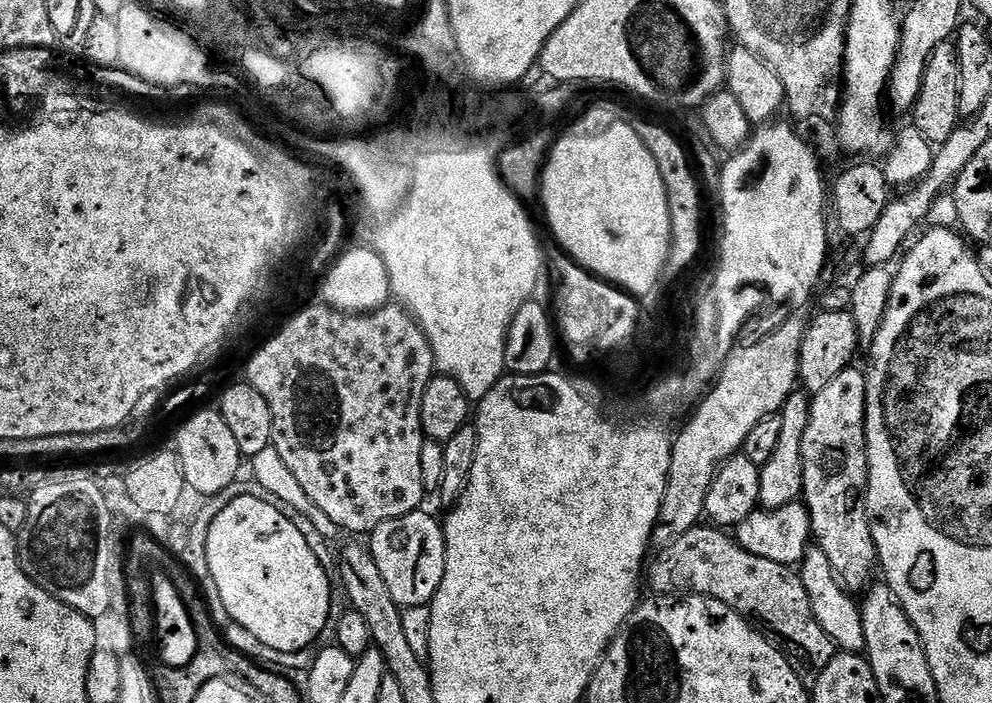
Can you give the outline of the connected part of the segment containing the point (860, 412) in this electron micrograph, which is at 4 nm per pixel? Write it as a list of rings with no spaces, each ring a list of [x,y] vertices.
[[[849,366],[842,369],[829,384],[823,388],[821,392],[815,393],[813,402],[810,404],[808,412],[808,423],[805,426],[801,440],[801,476],[798,479],[799,483],[804,484],[803,503],[808,509],[808,514],[811,517],[811,535],[814,537],[815,543],[818,542],[819,551],[826,554],[826,558],[830,558],[830,566],[835,570],[837,577],[842,581],[845,589],[852,594],[860,594],[869,587],[870,579],[868,580],[868,571],[871,570],[872,564],[877,563],[876,543],[872,537],[872,521],[868,514],[868,447],[866,446],[866,434],[864,433],[864,407],[866,406],[866,382],[867,375],[863,371],[860,372],[856,366]]]

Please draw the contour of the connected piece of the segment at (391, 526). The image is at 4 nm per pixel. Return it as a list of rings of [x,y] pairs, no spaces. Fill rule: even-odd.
[[[425,510],[408,512],[405,516],[395,516],[393,520],[382,522],[370,533],[370,549],[374,562],[377,563],[378,571],[386,584],[386,590],[390,592],[390,598],[401,609],[420,608],[431,605],[437,592],[442,586],[442,578],[446,570],[446,542],[444,541],[444,530],[441,521],[435,520]]]

